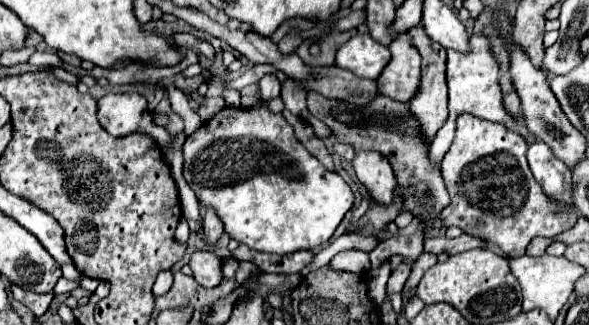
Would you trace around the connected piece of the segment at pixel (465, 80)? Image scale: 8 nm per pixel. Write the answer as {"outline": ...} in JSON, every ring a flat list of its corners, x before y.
{"outline":[[472,36,470,38,470,50,466,54,460,54,458,50,446,50,446,54,448,54,446,80,448,80,448,110,450,110,450,116,448,116,446,124,440,128,440,132,436,134,436,140,430,146,430,164,438,166,442,162,444,154,448,152,448,148,454,140,456,118,462,112,474,114,474,116,490,120,490,122,502,122,510,130,516,130,518,134,528,138,530,132,524,126,522,114,518,116,518,122,514,122,514,118,508,116,504,106,502,106,502,92,500,92,500,84,498,84,498,62,492,58,490,50,488,50,486,36]]}

